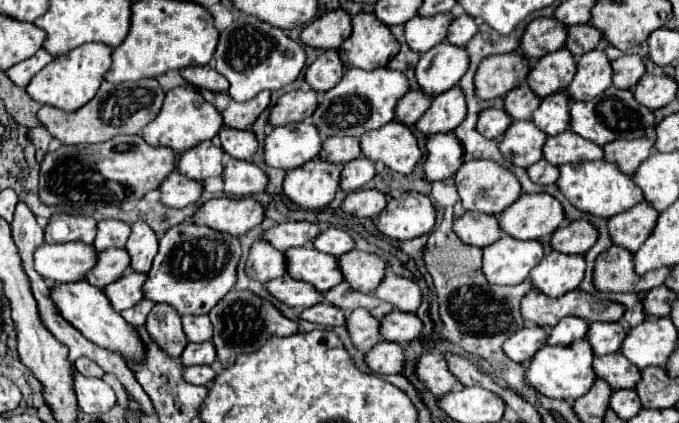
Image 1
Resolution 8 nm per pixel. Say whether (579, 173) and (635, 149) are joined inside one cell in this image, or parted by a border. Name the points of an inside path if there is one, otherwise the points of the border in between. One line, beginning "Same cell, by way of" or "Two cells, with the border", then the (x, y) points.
Two cells, with the border (604, 159), (612, 162), (612, 164), (616, 164), (618, 170), (621, 170), (624, 174), (630, 175), (632, 177)

